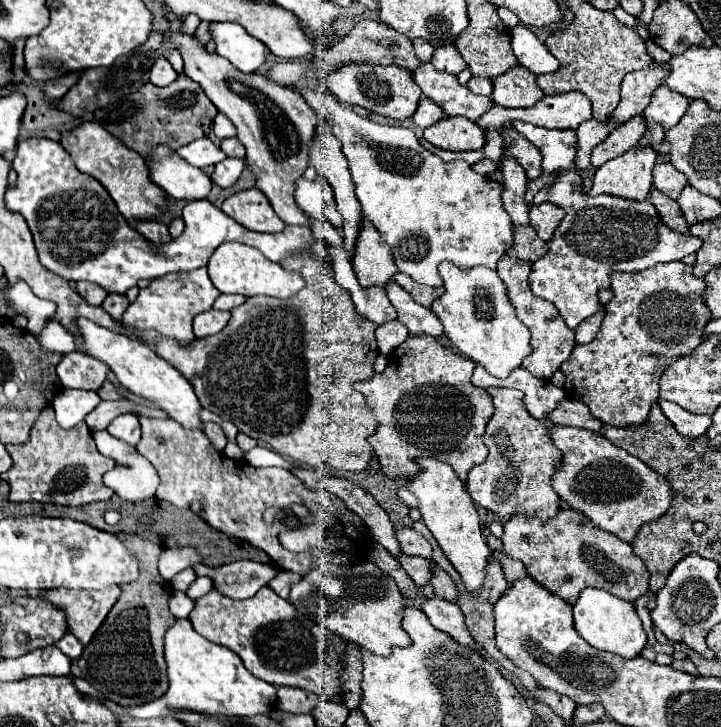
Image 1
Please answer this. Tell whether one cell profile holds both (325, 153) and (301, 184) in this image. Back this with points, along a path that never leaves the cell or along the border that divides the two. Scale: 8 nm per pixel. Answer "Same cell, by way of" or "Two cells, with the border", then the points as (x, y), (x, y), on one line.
Two cells, with the border (319, 177), (327, 179), (328, 183), (331, 185), (336, 200), (337, 210), (339, 211), (339, 214), (342, 216), (342, 228)

